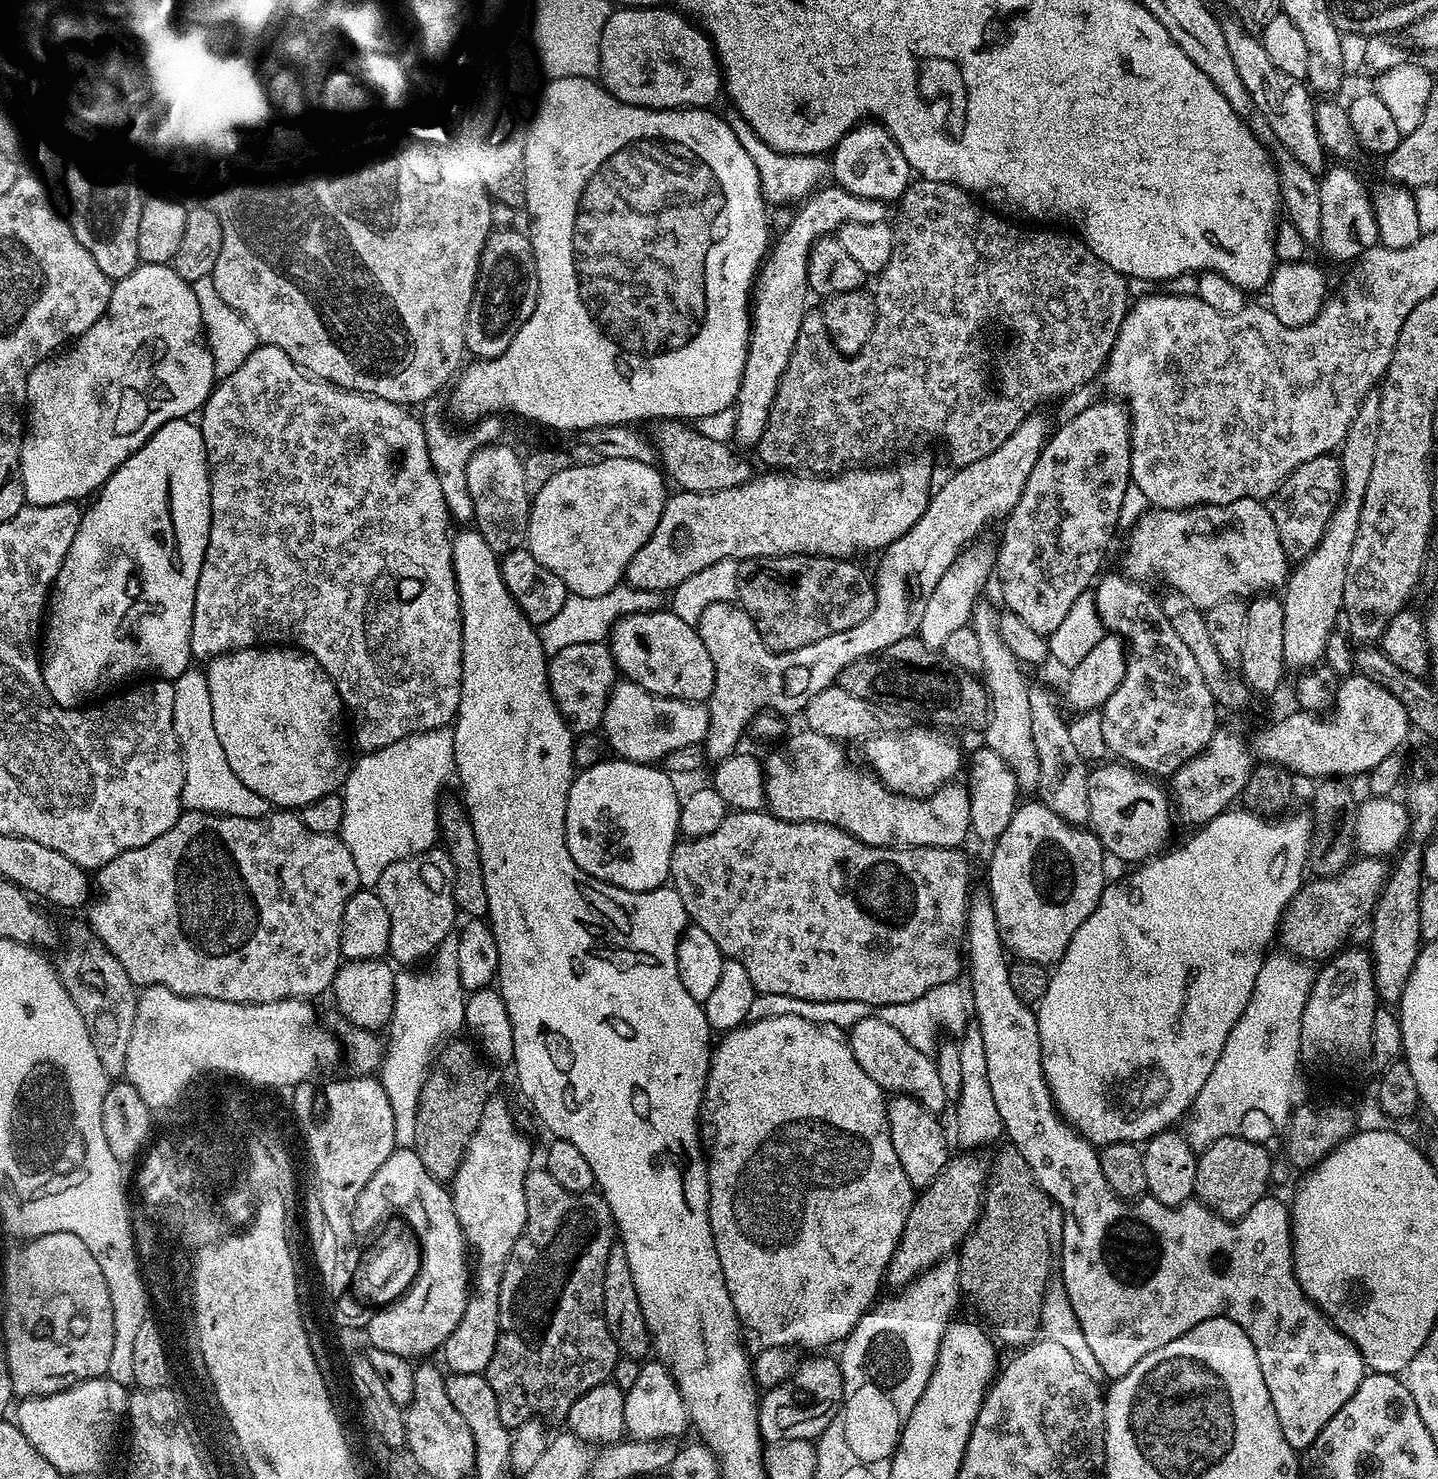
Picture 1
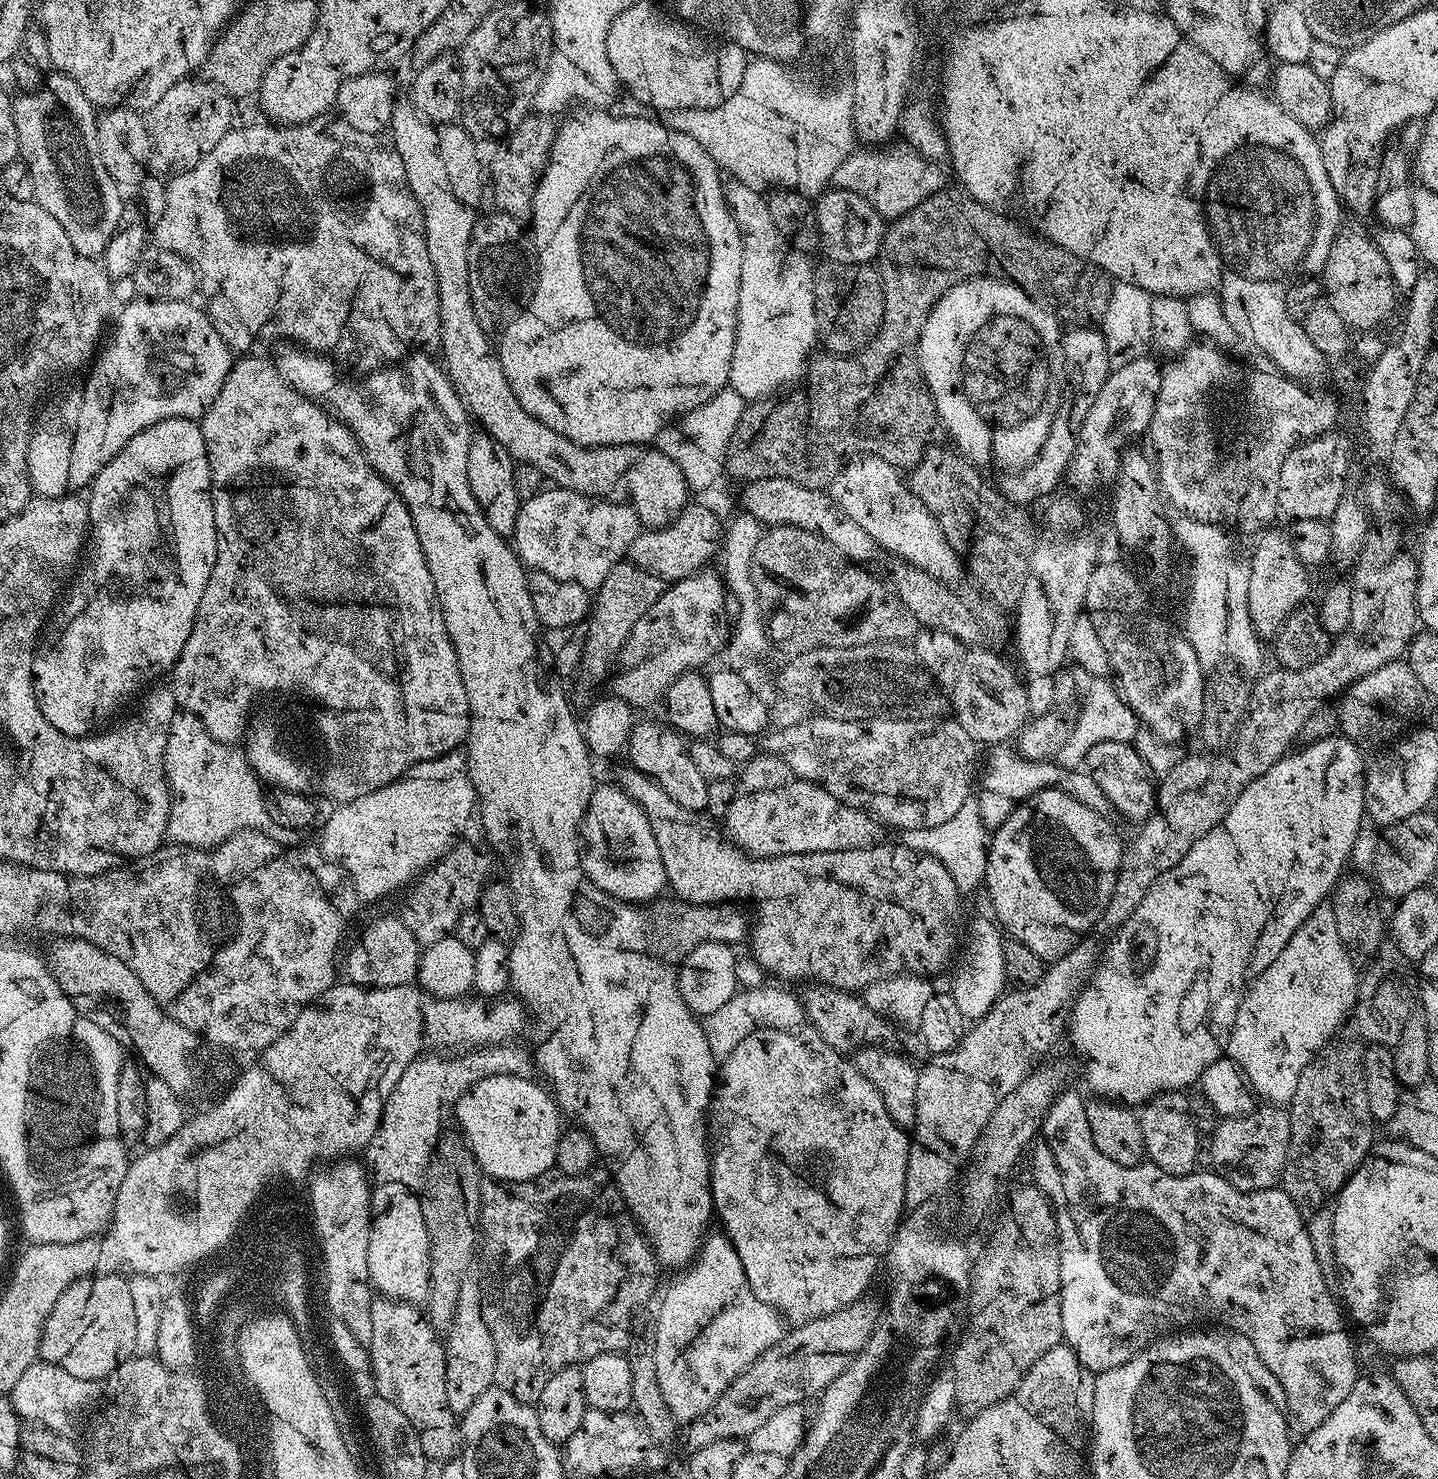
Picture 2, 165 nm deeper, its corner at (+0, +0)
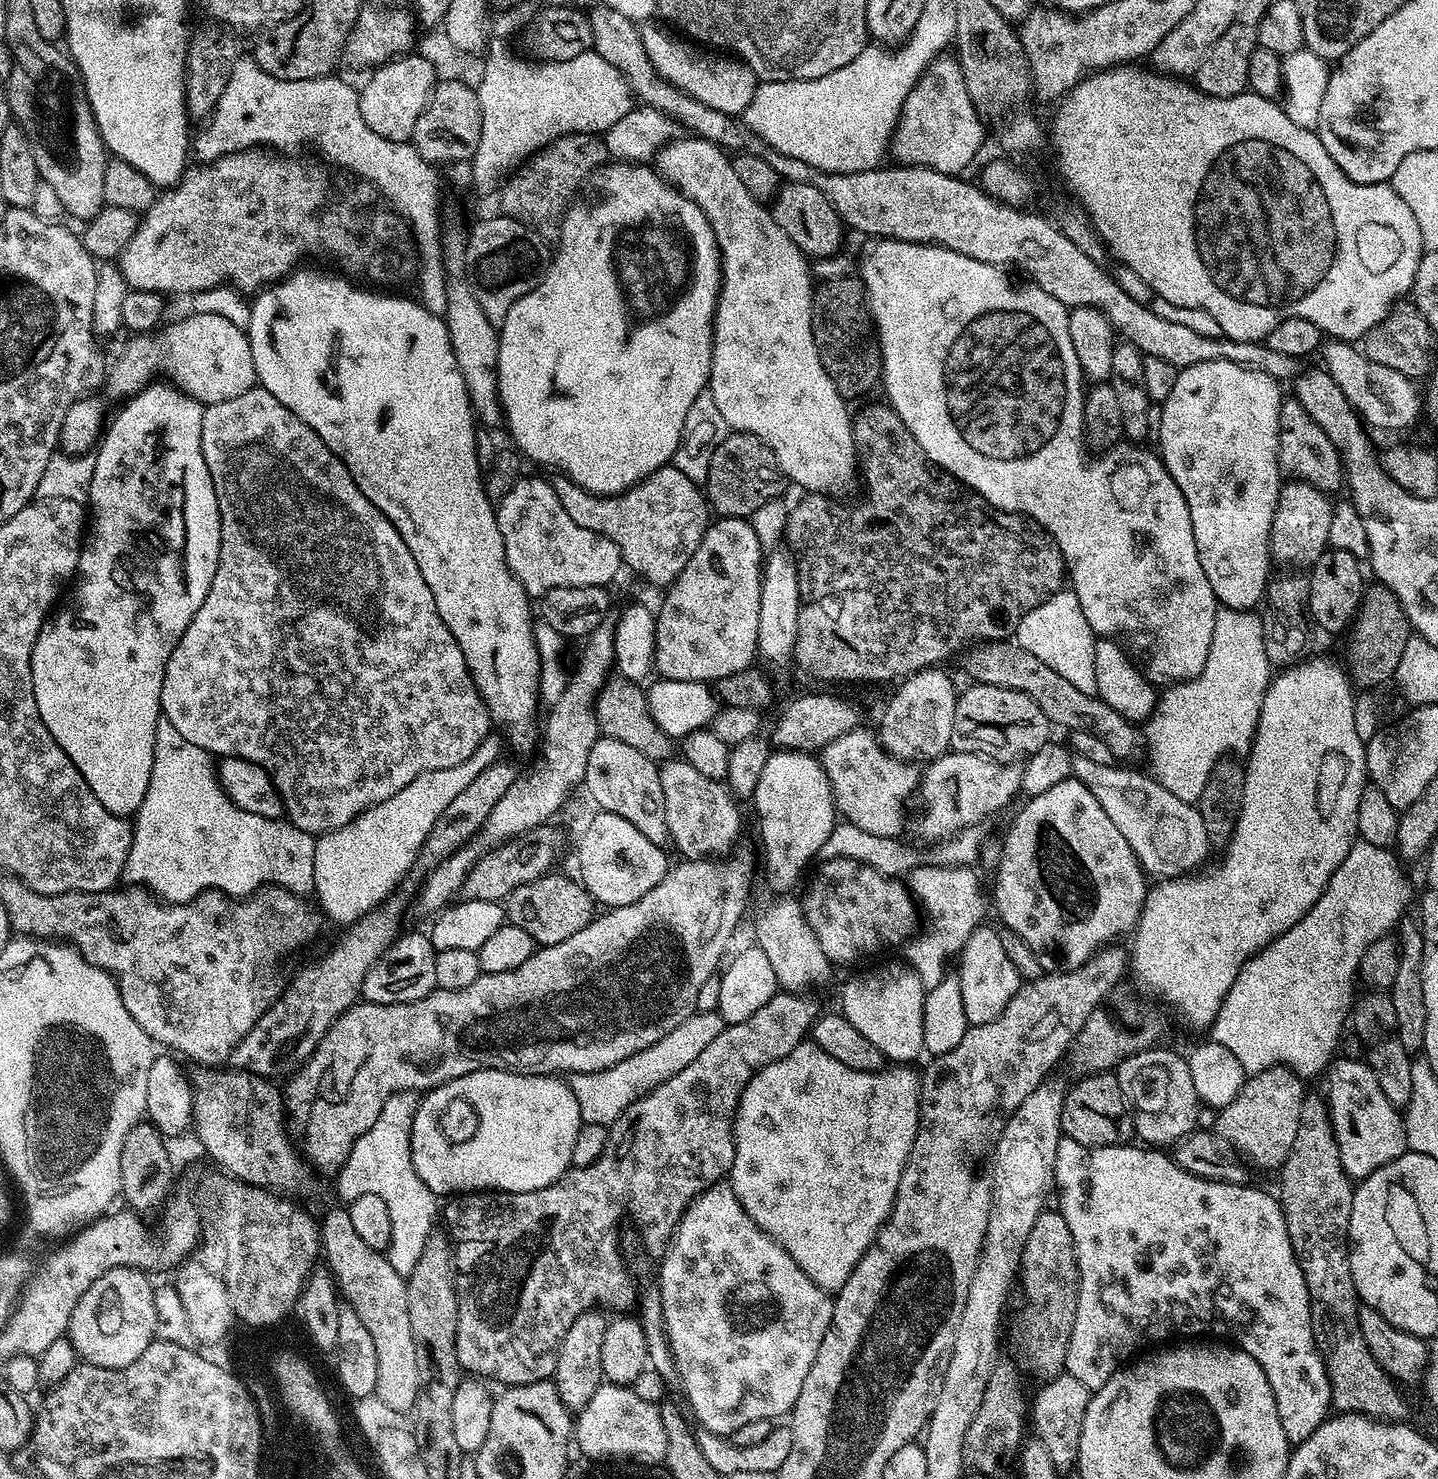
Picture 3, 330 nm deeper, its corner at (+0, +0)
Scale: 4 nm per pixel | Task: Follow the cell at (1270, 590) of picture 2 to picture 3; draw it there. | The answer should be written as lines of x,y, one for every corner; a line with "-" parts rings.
1301,480
1285,483
1280,490
1280,497
1274,510
1274,522
1270,526
1270,546
1272,559
1277,565
1311,565
1329,547
1330,518
1334,507
1329,493
1311,488

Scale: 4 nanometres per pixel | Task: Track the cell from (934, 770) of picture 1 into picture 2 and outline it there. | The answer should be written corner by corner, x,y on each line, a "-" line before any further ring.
819,714
813,717
784,726
778,731
770,728
762,732
758,738
759,751
765,755
778,756
796,776
823,788
841,804
867,812
873,819
879,820
881,825
909,832
932,829
950,820
971,797
978,770
978,746
955,720
872,719
856,723
842,722

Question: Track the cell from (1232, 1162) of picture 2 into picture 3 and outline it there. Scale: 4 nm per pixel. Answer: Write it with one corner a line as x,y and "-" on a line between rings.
1285,1064
1251,1073
1234,1099
1216,1112
1216,1135
1225,1140
1229,1148
1239,1153
1249,1165
1279,1169
1286,1162
1290,1146
1294,1146
1294,1138
1298,1134
1306,1095
1304,1084
1301,1076

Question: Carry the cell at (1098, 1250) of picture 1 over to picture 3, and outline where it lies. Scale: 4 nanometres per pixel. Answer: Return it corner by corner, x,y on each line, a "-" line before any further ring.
1062,1135
1058,1142
1054,1188
1056,1192
1060,1191
1058,1210
1062,1218
1066,1218
1066,1226
1070,1226
1070,1234
1074,1234
1074,1254
1080,1275
1078,1306
1074,1310
1074,1330
1070,1330
1070,1346
1066,1350
1064,1372
1078,1378
1082,1386
1095,1390
1106,1386
1108,1379
1119,1372
1125,1362
1131,1361
1137,1355
1135,1352
1139,1348
1144,1348
1155,1340
1168,1340
1171,1336
1192,1338
1195,1337
1192,1336
1195,1332
1213,1332
1216,1335
1213,1337
1227,1338
1235,1342
1243,1352
1250,1354
1250,1358
1254,1358
1254,1362
1258,1362
1258,1366
1262,1366
1274,1390
1274,1402
1278,1406
1278,1419
1282,1422
1282,1431
1285,1432
1289,1445
1300,1444
1306,1438
1310,1438
1310,1434
1314,1434
1314,1430
1318,1430
1318,1426
1322,1426
1322,1422
1328,1419
1332,1408
1332,1390
1324,1360
1314,1342
1306,1278
1302,1278
1302,1266
1298,1266
1296,1255
1290,1246
1290,1234
1286,1230
1286,1218
1280,1208
1279,1199
1273,1193
1271,1196
1260,1188
1251,1188
1251,1183
1248,1182
1228,1184
1225,1180
1207,1180
1190,1174
1181,1164
1177,1164
1169,1153
1168,1156
1164,1153
1167,1151
1157,1150
1152,1146
1131,1146
1132,1144
1127,1142
1091,1148
1079,1145
1066,1135

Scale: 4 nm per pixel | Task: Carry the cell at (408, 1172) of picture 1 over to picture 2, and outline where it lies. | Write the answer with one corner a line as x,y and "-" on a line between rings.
377,1183
372,1188
372,1224
375,1231
370,1231
371,1249
368,1261
371,1263
372,1276
380,1277
377,1286
375,1286
375,1291
381,1297
389,1300
427,1301
428,1275
430,1274
428,1235
426,1234
426,1222
422,1222
419,1195
401,1184

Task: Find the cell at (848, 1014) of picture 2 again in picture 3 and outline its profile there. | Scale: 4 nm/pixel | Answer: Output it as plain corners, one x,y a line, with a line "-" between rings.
780,894
772,900
756,916
756,940
758,947
770,958
771,969
777,978
779,987
786,992
803,993
812,990
815,984
824,984
832,976
834,965
822,954
822,946
818,946
818,938
810,930
804,917
804,909
799,899
791,900
788,894

